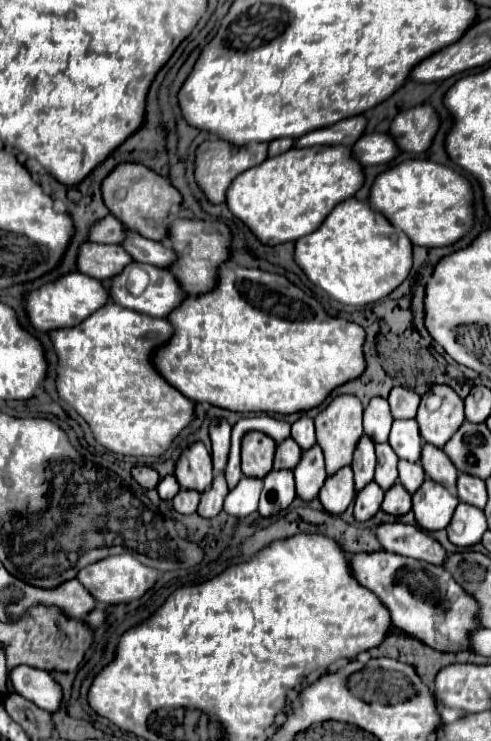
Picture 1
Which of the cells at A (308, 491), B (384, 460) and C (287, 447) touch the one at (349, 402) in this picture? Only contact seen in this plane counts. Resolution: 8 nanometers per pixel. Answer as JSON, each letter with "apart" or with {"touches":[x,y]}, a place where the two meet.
{"A":{"touches":[323,457]},"B":"apart","C":"apart"}

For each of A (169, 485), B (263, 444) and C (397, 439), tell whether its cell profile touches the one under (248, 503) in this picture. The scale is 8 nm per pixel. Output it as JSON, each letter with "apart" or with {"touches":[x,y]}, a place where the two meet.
{"A":"apart","B":{"touches":[252,476]},"C":"apart"}

